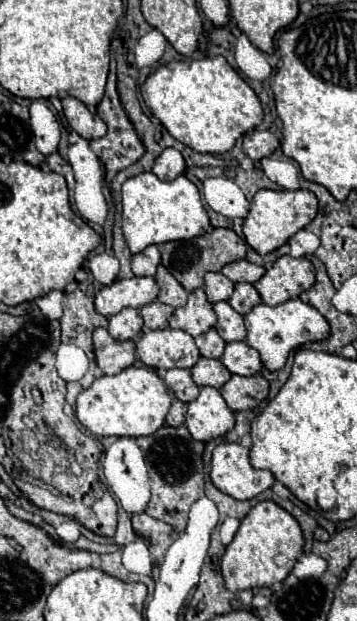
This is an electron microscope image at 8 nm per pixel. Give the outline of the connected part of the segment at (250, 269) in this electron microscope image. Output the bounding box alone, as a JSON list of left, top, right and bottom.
[222,259,266,283]

